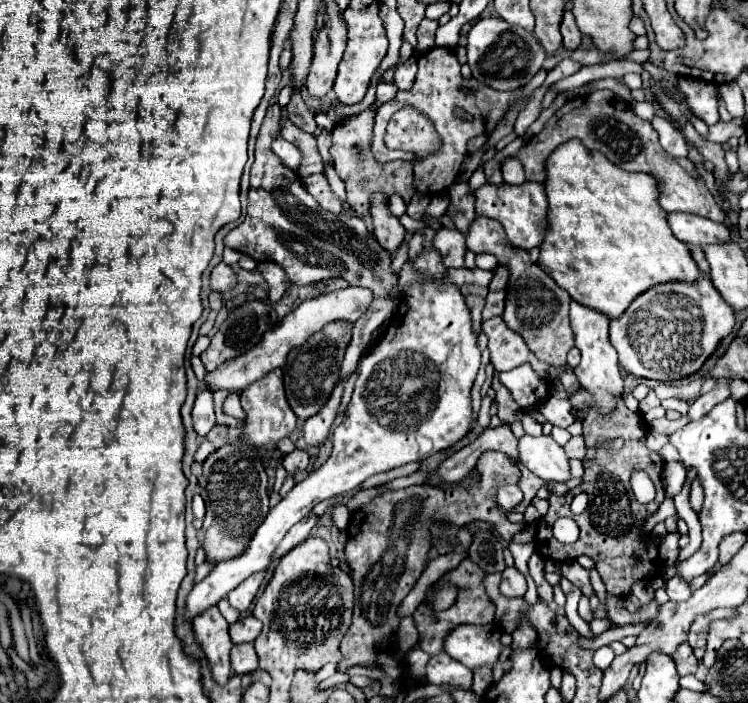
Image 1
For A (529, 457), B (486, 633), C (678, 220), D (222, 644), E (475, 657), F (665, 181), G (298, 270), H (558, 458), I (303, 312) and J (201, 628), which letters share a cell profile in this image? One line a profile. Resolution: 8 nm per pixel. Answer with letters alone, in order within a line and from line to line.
A H
B E
C
D J
F
G
I

